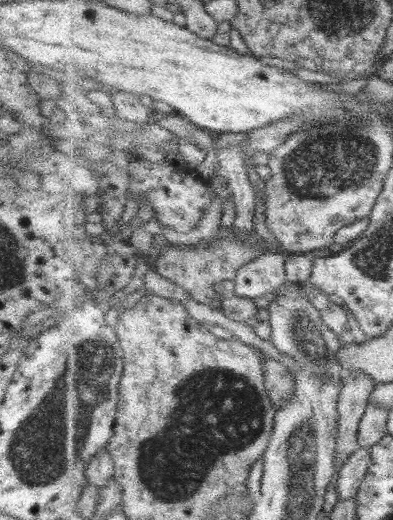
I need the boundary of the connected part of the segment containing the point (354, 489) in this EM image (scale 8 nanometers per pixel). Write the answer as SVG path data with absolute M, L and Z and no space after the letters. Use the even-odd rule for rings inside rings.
M360 448L338 471L336 493L340 499L357 499L359 486L368 472L373 457L371 448Z

